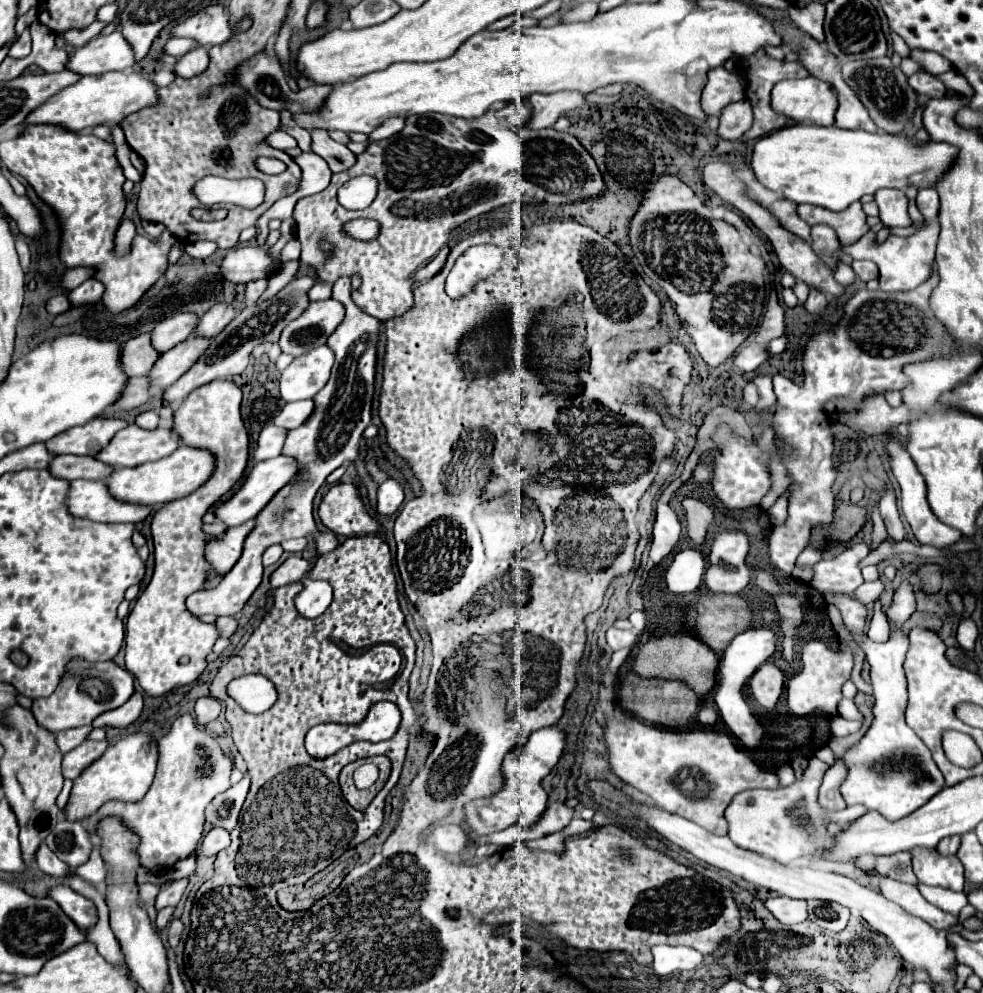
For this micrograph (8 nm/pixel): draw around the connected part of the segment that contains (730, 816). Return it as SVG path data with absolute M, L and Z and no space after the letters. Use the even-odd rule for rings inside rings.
M812 756L802 778L798 778L794 784L780 786L776 790L746 790L735 795L726 812L728 838L744 850L782 864L788 864L792 856L808 856L824 848L828 842L824 836L824 820L828 814L820 810L816 796L826 770L828 764ZM802 828L808 828L806 836L802 836Z

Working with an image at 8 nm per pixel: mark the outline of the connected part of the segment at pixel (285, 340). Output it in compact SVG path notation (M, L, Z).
M332 298L310 302L310 306L282 330L278 346L284 354L298 358L304 352L324 346L342 318L344 306L340 302Z

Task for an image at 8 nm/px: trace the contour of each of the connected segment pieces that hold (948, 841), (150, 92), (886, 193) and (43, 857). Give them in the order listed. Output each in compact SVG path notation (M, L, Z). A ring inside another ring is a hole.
M950 836L950 838L944 838L944 840L940 840L940 844L936 846L936 852L938 854L956 854L956 850L958 850L958 846L960 846L960 836Z
M106 72L100 76L82 76L80 82L66 86L64 90L56 92L52 98L48 98L44 104L34 108L26 120L24 126L18 128L16 134L22 134L26 126L32 124L52 124L60 126L68 132L84 132L88 128L94 128L98 124L118 124L128 114L134 114L136 110L154 104L156 102L156 86L142 78L136 72Z
M878 190L874 194L874 200L880 208L880 220L884 226L910 226L912 220L908 216L908 198L902 190Z
M44 844L40 846L40 852L36 852L36 866L48 874L48 876L54 876L58 880L66 880L70 874L72 874L72 868L66 866L62 860L56 858L54 852L50 852L50 848Z

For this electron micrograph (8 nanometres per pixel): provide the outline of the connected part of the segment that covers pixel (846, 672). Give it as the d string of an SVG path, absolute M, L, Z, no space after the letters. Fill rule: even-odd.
M818 639L808 641L800 653L802 661L802 670L790 678L788 690L792 686L792 692L787 694L787 704L789 711L795 716L806 716L816 710L834 716L836 714L836 704L842 698L842 684L850 680L850 672L854 668L854 654L852 650L845 645L840 644L836 651L831 650L828 646Z

